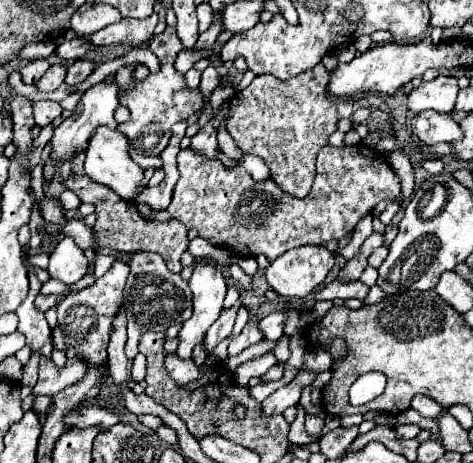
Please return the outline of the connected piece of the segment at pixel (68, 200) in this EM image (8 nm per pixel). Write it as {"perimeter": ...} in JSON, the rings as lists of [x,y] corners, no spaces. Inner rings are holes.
{"perimeter":[[[66,189],[66,191],[60,195],[60,203],[64,205],[64,209],[66,209],[66,211],[74,211],[74,209],[78,209],[78,207],[80,207],[80,203],[82,203],[82,201],[80,201],[72,191],[68,191],[68,189]]]}

